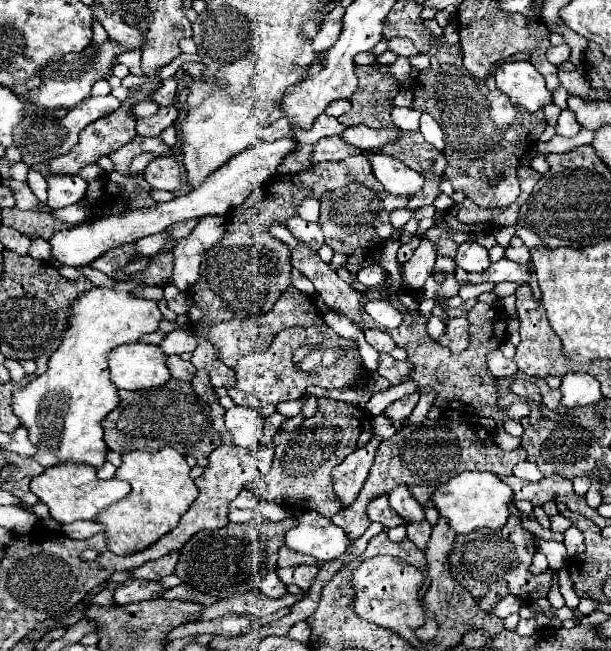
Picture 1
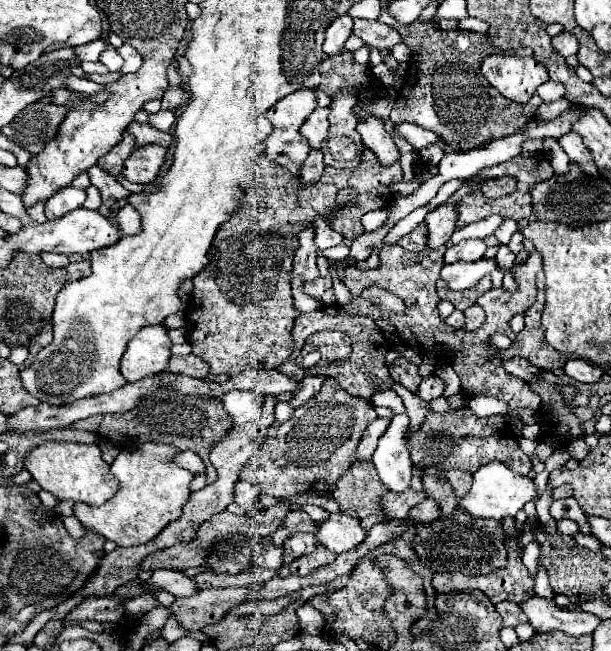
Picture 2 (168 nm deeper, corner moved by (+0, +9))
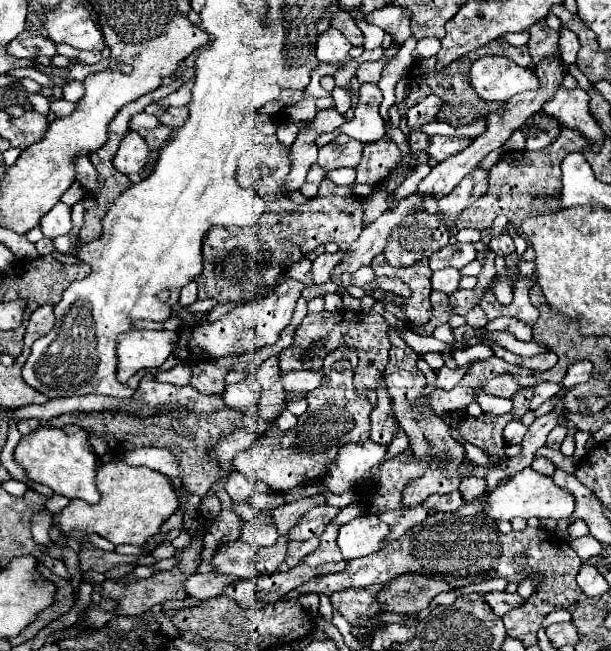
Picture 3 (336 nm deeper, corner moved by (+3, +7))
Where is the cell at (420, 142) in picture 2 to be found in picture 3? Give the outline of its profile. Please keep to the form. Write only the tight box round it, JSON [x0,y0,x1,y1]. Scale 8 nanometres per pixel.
[428,135,472,165]

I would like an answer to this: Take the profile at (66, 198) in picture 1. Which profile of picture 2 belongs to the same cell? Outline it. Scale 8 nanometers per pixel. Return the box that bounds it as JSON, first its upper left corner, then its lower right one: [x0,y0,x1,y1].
[45,185,85,221]

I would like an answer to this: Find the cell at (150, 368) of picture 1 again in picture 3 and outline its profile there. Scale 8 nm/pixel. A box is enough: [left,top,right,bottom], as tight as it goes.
[118,331,178,385]

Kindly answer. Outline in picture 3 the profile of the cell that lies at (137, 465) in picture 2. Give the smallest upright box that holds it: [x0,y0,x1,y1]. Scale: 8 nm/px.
[58,461,178,545]

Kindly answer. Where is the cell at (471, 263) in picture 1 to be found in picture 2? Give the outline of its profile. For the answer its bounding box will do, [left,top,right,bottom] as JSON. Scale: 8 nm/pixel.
[443,239,485,263]

